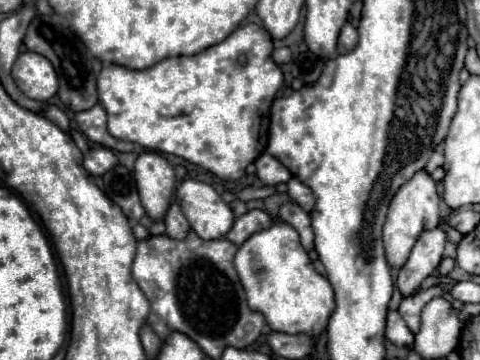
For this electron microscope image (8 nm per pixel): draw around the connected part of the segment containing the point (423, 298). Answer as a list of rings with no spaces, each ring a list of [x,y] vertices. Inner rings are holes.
[[[431,287],[431,289],[427,289],[427,291],[421,291],[421,293],[417,293],[417,295],[405,297],[405,299],[401,301],[399,313],[401,313],[401,317],[405,319],[405,323],[407,323],[407,327],[411,329],[411,333],[415,333],[415,335],[419,333],[419,327],[421,327],[421,321],[419,321],[421,309],[423,309],[433,297],[437,297],[437,295],[443,295],[445,299],[453,301],[453,297],[451,297],[449,293],[445,293],[441,287]]]

